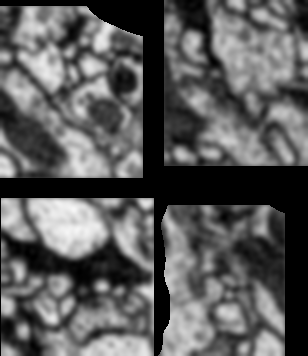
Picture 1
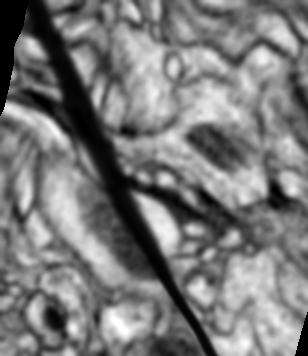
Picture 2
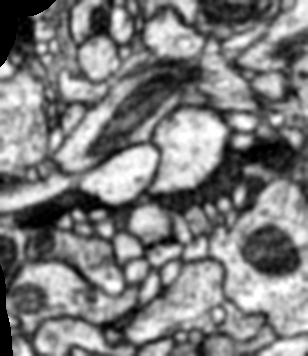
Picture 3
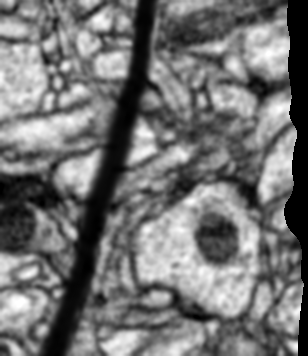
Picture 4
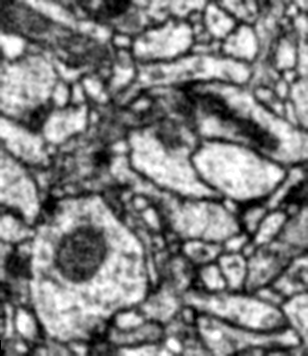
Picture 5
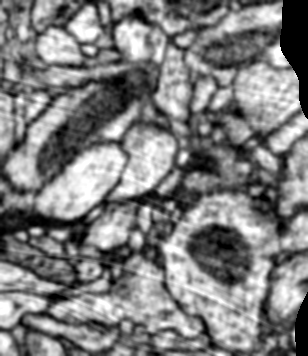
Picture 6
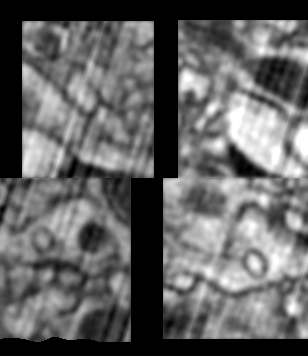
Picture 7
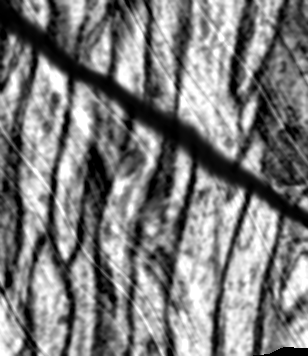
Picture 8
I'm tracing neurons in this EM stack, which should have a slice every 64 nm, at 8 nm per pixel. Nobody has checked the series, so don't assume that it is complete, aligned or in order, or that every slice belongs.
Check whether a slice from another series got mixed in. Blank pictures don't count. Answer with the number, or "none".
8

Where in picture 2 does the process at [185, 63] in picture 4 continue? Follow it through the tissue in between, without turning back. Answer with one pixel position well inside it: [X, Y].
[202, 287]

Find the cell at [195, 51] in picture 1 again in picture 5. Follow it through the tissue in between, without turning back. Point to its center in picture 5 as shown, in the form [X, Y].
[10, 230]

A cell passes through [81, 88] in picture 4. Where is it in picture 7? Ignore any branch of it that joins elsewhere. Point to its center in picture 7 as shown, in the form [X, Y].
[77, 89]

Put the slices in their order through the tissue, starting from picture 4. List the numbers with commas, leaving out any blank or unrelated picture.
4, 5, 6, 3, 2, 7, 1

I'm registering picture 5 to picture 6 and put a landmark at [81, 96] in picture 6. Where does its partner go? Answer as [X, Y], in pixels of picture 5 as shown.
[228, 91]

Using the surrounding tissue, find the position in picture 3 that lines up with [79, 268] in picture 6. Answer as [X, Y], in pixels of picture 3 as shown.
[125, 275]

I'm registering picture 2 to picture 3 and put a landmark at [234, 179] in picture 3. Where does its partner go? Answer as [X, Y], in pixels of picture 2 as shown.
[181, 197]

